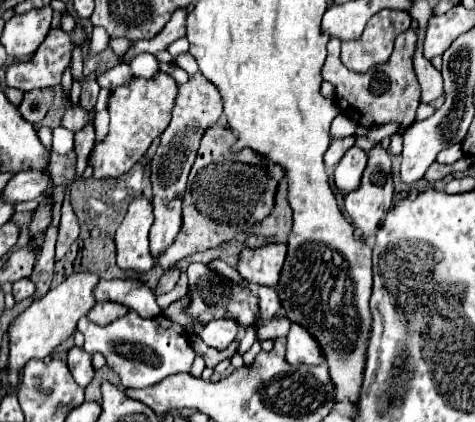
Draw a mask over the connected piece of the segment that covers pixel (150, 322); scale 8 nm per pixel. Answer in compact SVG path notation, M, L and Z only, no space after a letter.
M136 311L110 323L110 325L96 325L82 317L78 321L78 331L84 333L86 343L84 349L92 353L102 353L106 357L106 365L120 375L124 387L152 387L174 373L188 373L194 361L194 349L188 343L188 335L184 327L172 323L168 317L158 315L152 319L142 319Z

